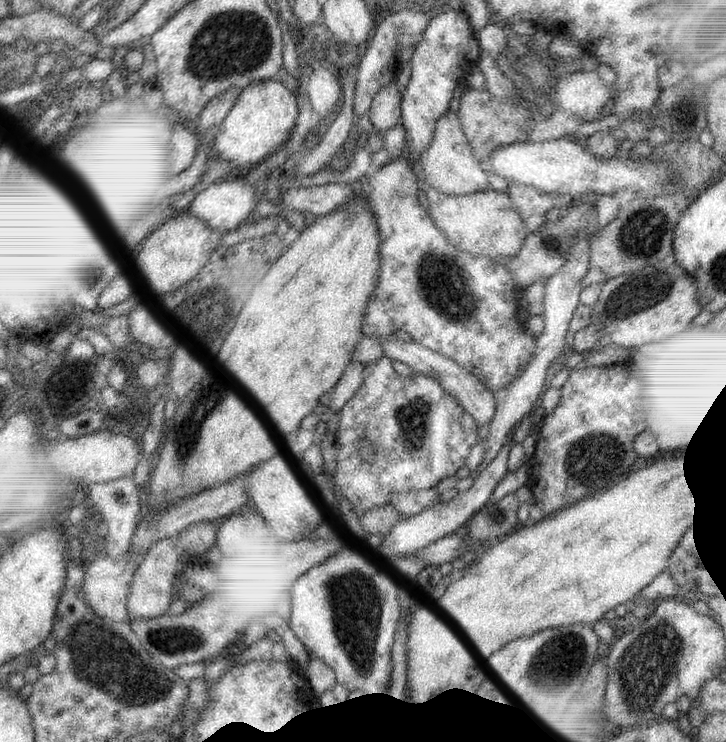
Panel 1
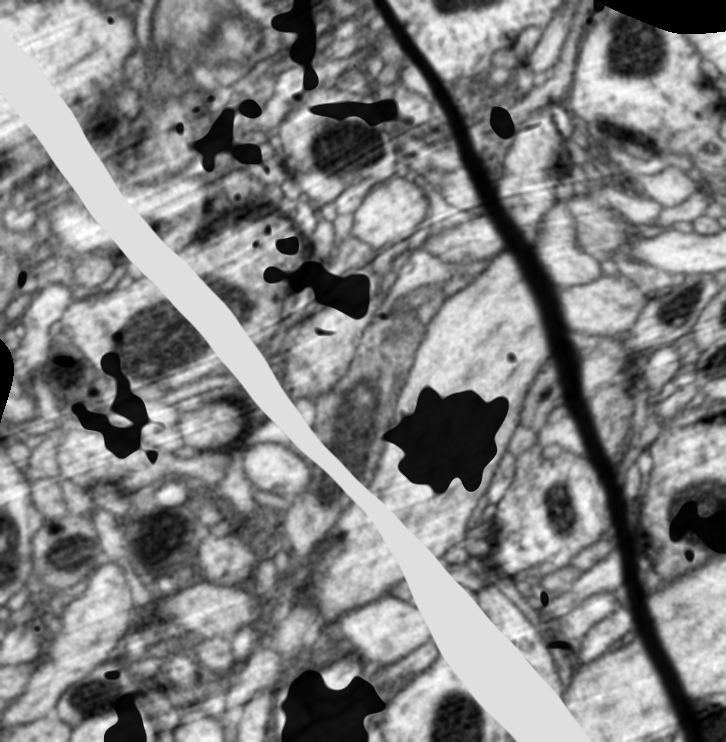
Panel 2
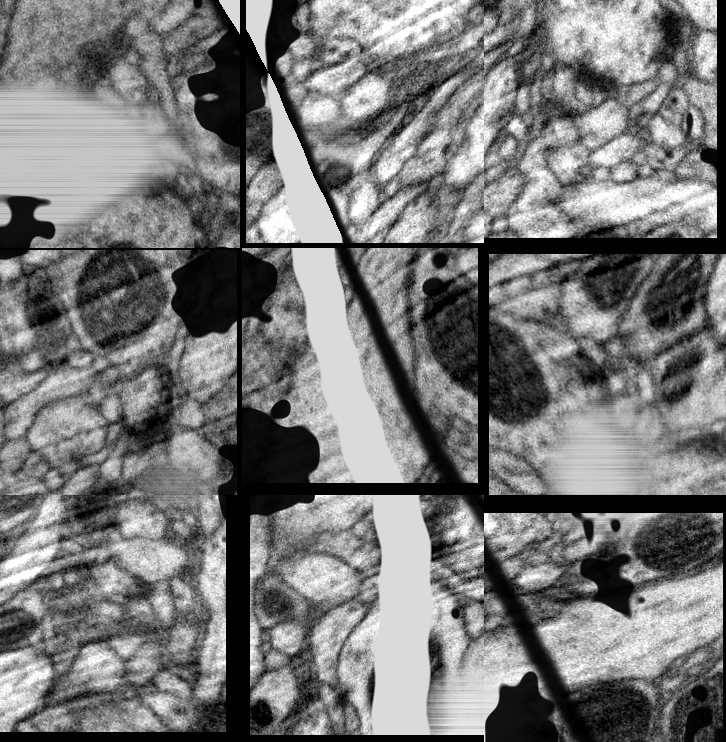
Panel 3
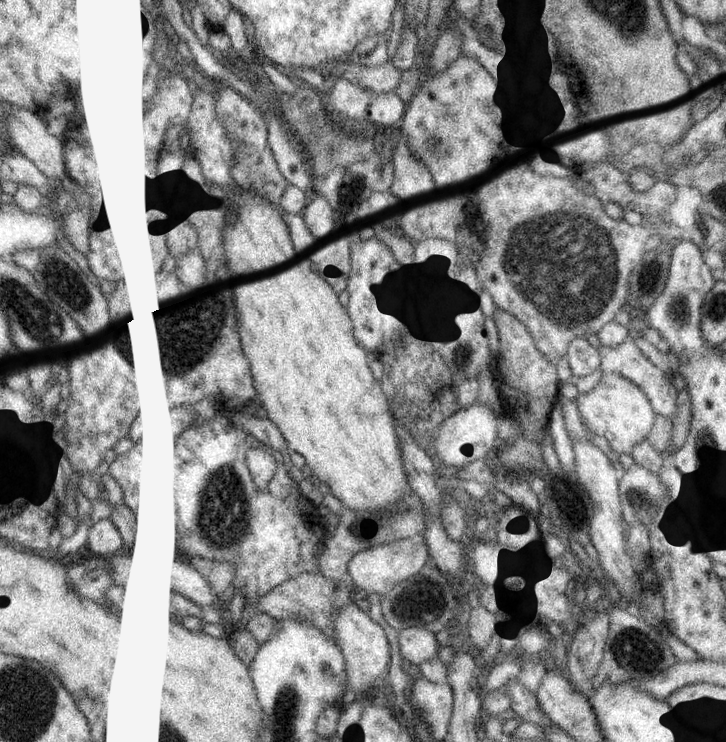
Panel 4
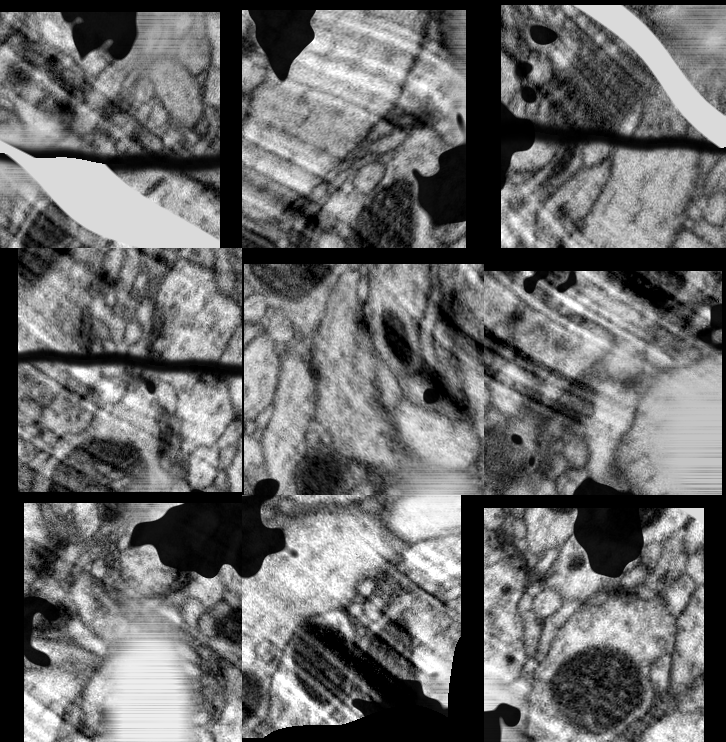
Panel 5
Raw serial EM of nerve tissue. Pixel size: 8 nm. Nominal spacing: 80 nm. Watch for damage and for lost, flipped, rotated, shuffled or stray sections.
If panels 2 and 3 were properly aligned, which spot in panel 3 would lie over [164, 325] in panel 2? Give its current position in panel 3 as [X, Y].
[118, 279]

